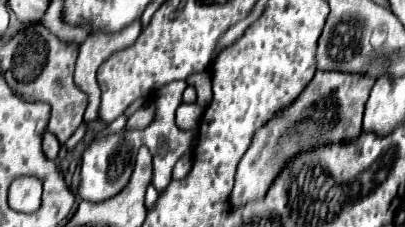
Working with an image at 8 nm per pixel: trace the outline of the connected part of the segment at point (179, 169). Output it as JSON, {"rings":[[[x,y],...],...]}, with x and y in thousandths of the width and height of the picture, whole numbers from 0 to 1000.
{"rings":[[[454,687],[440,705],[425,753],[425,789],[447,793],[462,775],[474,740],[474,692]]]}

